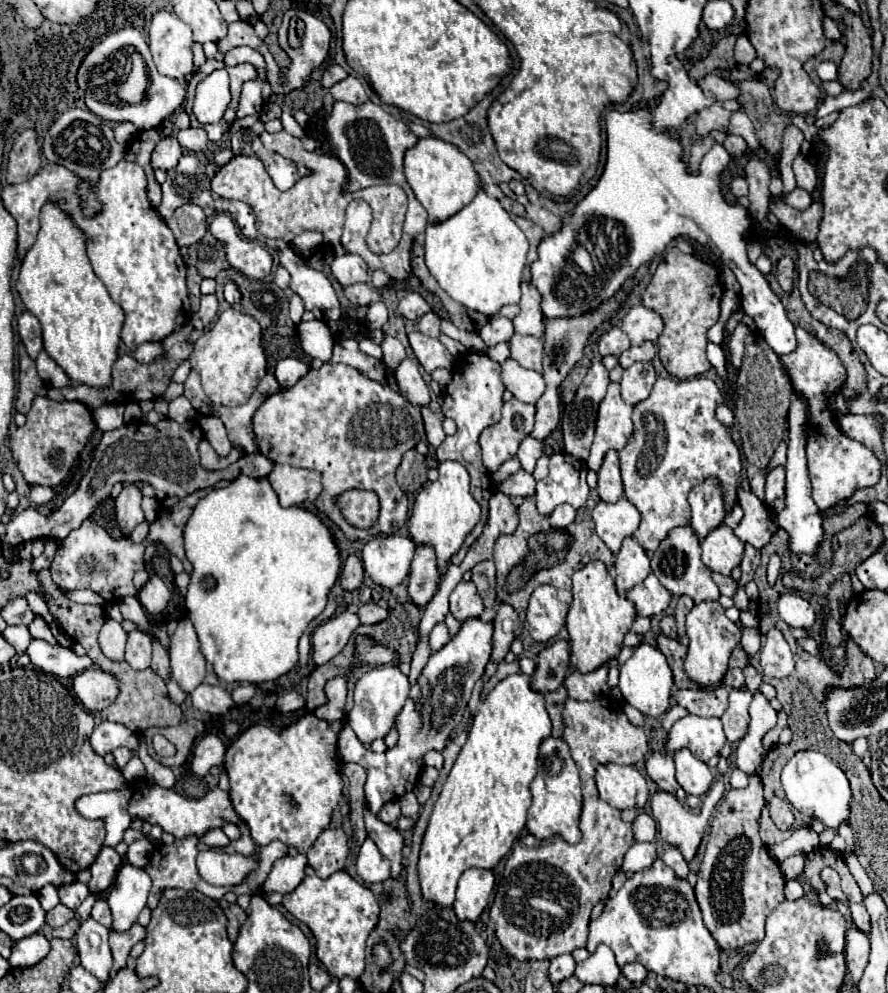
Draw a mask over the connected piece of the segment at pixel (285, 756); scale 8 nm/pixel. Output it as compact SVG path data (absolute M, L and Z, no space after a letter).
M346 679L328 681L326 695L326 705L304 715L294 725L281 731L254 725L226 751L224 769L230 777L230 801L248 825L256 847L282 841L306 853L332 821L332 811L342 799L342 777L336 771L336 737L346 721Z

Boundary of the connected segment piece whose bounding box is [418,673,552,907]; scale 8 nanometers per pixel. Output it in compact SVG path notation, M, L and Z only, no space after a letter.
M524 673L508 675L502 679L490 695L480 703L478 713L472 721L468 741L464 743L454 767L440 791L438 801L434 803L418 861L418 877L422 897L428 903L440 907L452 907L456 883L466 869L488 869L492 871L500 859L510 851L512 843L518 839L526 823L526 811L532 803L528 785L536 777L538 767L538 747L552 731L550 717L544 709L544 695L530 689L530 677Z

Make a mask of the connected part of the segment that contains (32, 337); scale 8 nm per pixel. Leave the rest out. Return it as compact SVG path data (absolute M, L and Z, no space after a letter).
M24 311L18 319L18 333L22 337L22 343L30 355L30 359L36 359L38 353L42 351L42 333L40 333L40 323L34 315Z

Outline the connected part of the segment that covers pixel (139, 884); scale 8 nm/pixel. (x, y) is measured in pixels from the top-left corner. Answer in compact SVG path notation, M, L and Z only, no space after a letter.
M124 863L116 875L116 881L108 893L108 905L112 911L112 931L128 931L140 911L146 907L150 879L142 869Z

